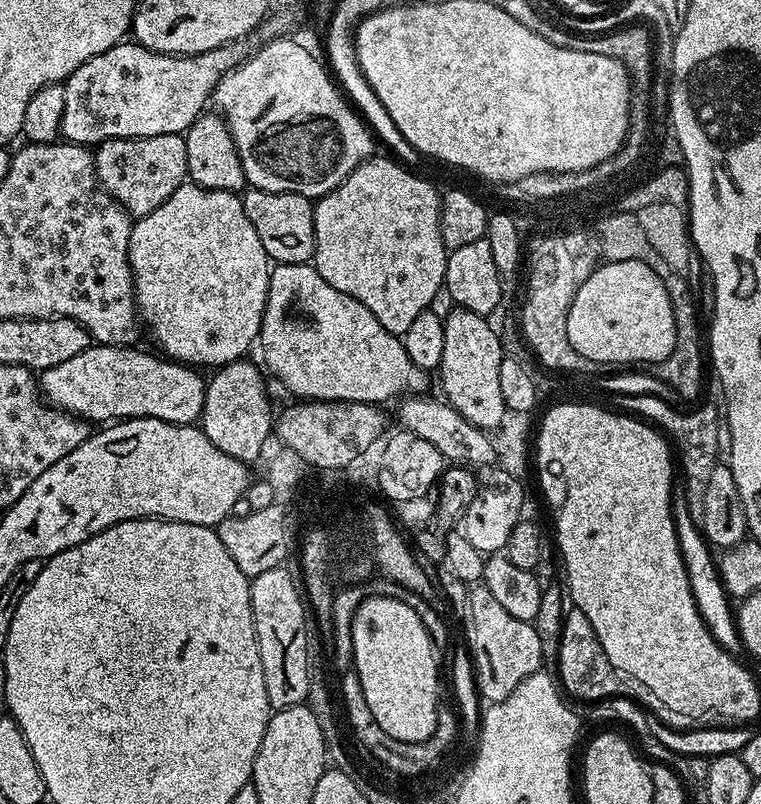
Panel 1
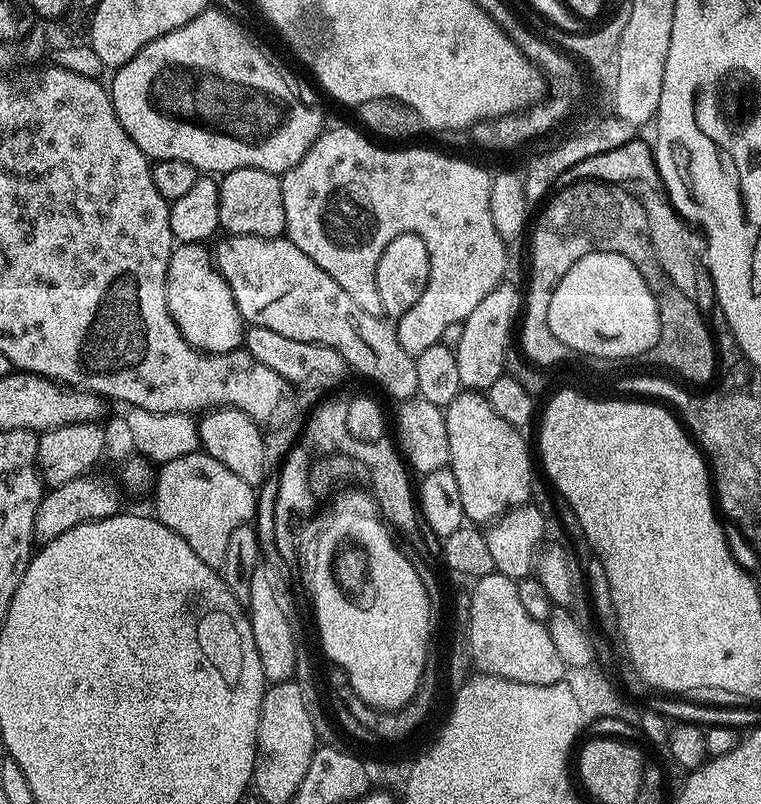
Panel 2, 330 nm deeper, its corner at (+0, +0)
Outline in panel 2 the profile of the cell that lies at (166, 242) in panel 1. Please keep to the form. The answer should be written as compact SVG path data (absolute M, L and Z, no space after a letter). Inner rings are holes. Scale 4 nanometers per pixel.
M177 243L168 260L168 309L178 326L178 330L191 344L201 352L235 352L244 343L246 321L240 316L238 306L234 302L234 294L230 286L222 278L218 269L214 267L214 256L208 252L203 243Z

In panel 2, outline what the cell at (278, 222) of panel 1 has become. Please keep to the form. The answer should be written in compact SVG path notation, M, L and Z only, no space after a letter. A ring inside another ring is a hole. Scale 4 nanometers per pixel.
M239 168L219 177L218 214L221 229L229 236L270 236L280 238L286 232L286 206L282 202L281 177L257 168Z

